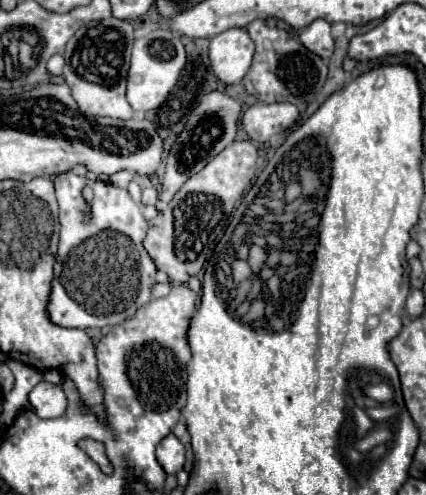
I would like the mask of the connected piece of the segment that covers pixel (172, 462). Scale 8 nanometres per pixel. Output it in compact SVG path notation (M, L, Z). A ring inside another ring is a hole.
M170 433L158 443L156 459L168 475L176 475L184 467L184 445Z

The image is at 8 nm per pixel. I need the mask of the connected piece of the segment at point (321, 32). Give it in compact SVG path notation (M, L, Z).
M316 19L312 21L308 27L304 27L300 31L300 41L304 43L304 47L308 47L308 51L320 55L324 61L328 61L332 57L334 51L334 39L330 35L330 23Z

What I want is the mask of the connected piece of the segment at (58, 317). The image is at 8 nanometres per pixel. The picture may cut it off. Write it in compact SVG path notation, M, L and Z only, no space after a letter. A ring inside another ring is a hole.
M66 171L54 177L56 187L56 201L58 201L58 221L60 221L60 241L58 253L54 263L54 277L52 277L52 291L48 297L46 313L54 325L72 327L72 329L90 329L90 327L106 327L118 325L130 319L138 307L150 301L150 287L156 283L156 267L148 253L142 247L148 223L142 217L142 205L134 203L126 189L118 189L112 183L104 181L90 181L86 177L78 177L72 171ZM84 185L94 189L94 199L90 203L90 213L86 221L86 201L82 199L80 191Z

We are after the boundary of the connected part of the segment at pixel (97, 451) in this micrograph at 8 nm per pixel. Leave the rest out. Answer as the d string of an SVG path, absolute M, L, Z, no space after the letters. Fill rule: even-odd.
M82 439L80 443L78 443L78 447L90 457L90 459L94 459L96 463L98 463L98 467L100 467L100 471L104 473L104 475L110 475L114 469L112 469L112 465L110 465L110 461L108 461L108 457L104 455L104 445L102 443L96 443L96 441L92 441L92 439Z

